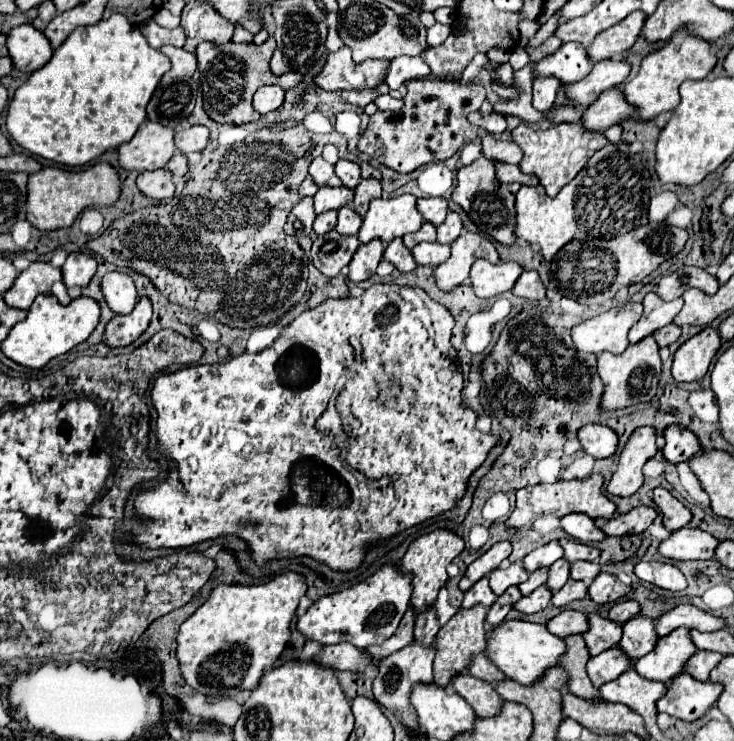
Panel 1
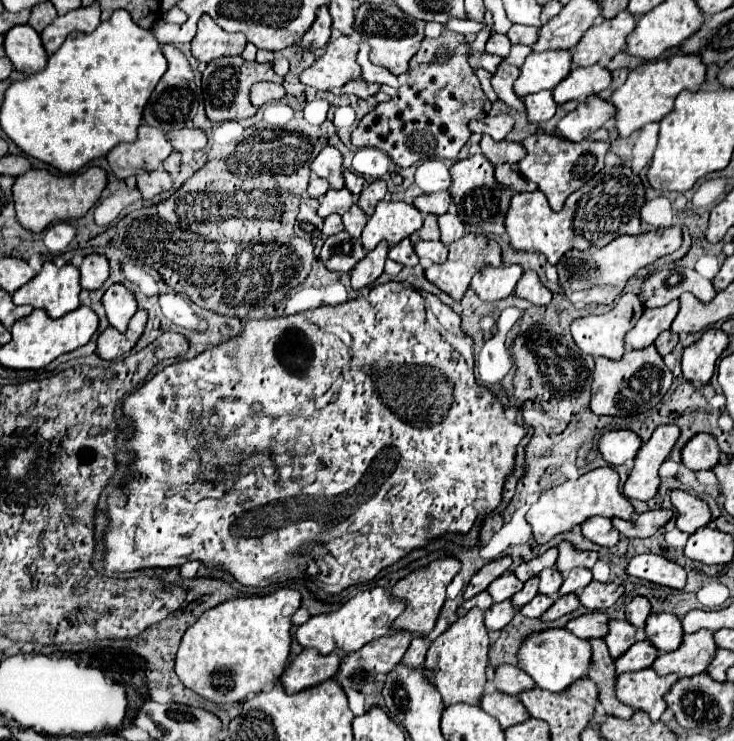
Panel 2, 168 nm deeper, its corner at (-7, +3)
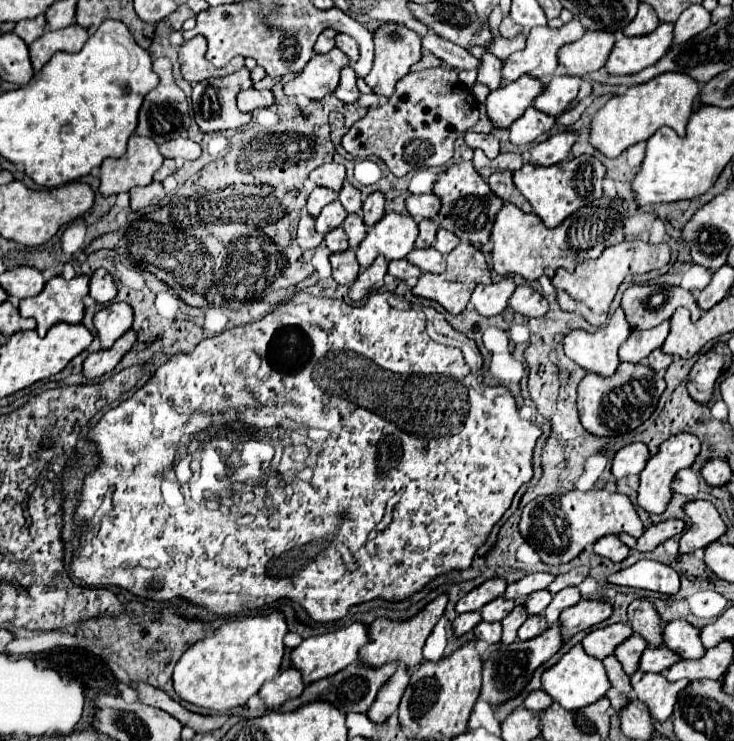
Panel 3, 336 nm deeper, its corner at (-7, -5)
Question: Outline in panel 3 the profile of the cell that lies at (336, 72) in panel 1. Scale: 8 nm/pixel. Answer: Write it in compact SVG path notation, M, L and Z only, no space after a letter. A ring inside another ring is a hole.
M331 49L327 55L313 55L307 67L289 83L285 95L305 95L309 99L323 99L333 93L339 83L339 69L349 65L349 57L341 49Z

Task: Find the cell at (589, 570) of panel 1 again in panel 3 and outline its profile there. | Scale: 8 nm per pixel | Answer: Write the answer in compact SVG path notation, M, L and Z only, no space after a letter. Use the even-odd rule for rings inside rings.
M567 587L567 589L559 591L557 595L553 595L553 601L549 603L549 607L543 613L545 619L547 619L547 625L549 627L555 625L555 621L561 615L561 611L567 609L567 607L571 607L571 605L577 605L579 599L581 599L581 595L579 595L579 589L577 587Z

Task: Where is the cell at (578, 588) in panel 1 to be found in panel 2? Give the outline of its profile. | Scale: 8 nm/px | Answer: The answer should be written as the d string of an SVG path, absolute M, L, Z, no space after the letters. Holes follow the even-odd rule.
M569 593L569 595L561 595L547 611L545 611L545 615L541 617L543 621L553 621L553 619L557 619L557 617L561 617L561 615L565 615L565 613L571 613L571 611L575 611L577 607L579 607L581 603L579 603L579 597L577 597L577 593Z

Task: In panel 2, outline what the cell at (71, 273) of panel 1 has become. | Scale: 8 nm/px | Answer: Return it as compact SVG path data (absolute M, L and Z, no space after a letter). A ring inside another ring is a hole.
M91 253L83 257L83 263L79 267L81 271L81 287L83 289L99 289L103 285L103 281L109 275L109 263L107 257L101 253Z

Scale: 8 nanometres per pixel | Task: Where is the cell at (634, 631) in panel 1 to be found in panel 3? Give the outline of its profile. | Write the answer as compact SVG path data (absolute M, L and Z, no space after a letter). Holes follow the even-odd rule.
M671 621L663 631L665 647L681 655L683 659L701 659L705 647L701 643L701 631L687 621Z

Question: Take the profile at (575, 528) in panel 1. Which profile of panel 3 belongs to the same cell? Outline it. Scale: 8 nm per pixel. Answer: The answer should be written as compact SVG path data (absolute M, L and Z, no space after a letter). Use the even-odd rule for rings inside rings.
M601 537L595 545L593 545L595 553L601 555L601 557L607 557L611 559L613 563L621 563L629 553L631 549L627 545L623 545L619 541L619 537Z

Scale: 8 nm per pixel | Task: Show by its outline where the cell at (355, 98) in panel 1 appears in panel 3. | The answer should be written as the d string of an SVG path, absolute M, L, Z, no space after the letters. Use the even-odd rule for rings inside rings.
M351 65L343 67L341 69L341 81L339 81L337 89L335 89L335 95L337 95L339 101L343 101L343 103L355 103L359 99L361 93L359 93L355 81L357 81L357 75L355 75L353 67Z

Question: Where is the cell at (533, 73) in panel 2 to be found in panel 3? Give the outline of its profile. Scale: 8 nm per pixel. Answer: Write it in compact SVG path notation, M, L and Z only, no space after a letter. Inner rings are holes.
M521 77L521 81L513 81L511 85L491 91L485 101L485 107L493 127L503 127L503 129L511 127L511 123L517 117L521 117L525 109L531 105L539 89L543 89L541 81L531 81L531 77Z

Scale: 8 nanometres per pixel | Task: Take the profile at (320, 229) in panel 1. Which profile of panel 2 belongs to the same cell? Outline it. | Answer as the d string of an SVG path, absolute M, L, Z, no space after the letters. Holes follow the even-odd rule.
M329 215L327 219L325 219L325 227L323 227L323 235L335 235L335 233L339 233L339 231L343 231L343 223L341 223L341 215Z

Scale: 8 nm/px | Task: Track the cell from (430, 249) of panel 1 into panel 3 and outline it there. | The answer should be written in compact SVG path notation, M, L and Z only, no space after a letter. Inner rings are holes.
M433 247L413 249L413 251L407 255L407 259L409 259L413 265L417 265L423 273L425 273L425 271L427 271L427 273L443 273L443 269L445 269L445 259L443 259L443 255L441 255L437 249L433 249Z

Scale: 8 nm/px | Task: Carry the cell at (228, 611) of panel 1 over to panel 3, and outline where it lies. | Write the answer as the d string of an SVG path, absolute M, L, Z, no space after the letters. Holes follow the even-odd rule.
M279 611L223 623L215 637L205 637L183 653L173 671L175 693L181 701L219 713L243 707L265 681L279 673L285 635L287 625Z

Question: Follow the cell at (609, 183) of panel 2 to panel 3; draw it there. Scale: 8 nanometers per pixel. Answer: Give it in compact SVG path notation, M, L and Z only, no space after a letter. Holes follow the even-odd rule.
M593 201L591 205L567 217L559 227L547 229L535 213L525 215L519 211L519 207L507 203L497 213L491 229L493 269L501 277L513 273L513 275L521 275L527 281L535 281L541 275L553 277L555 271L561 267L573 271L579 263L597 259L607 247L617 245L625 239L621 215L623 215L621 209L605 207L601 205L601 201Z

